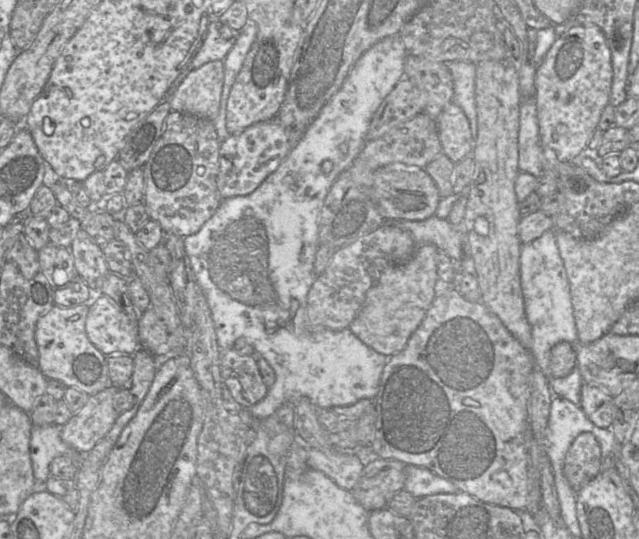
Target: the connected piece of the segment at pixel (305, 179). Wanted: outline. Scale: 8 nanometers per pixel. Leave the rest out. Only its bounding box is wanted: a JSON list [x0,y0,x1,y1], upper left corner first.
[183,34,407,420]

